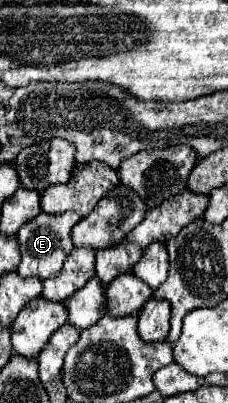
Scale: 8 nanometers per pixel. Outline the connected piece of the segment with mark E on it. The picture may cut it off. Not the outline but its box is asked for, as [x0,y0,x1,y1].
[17,212,81,280]

